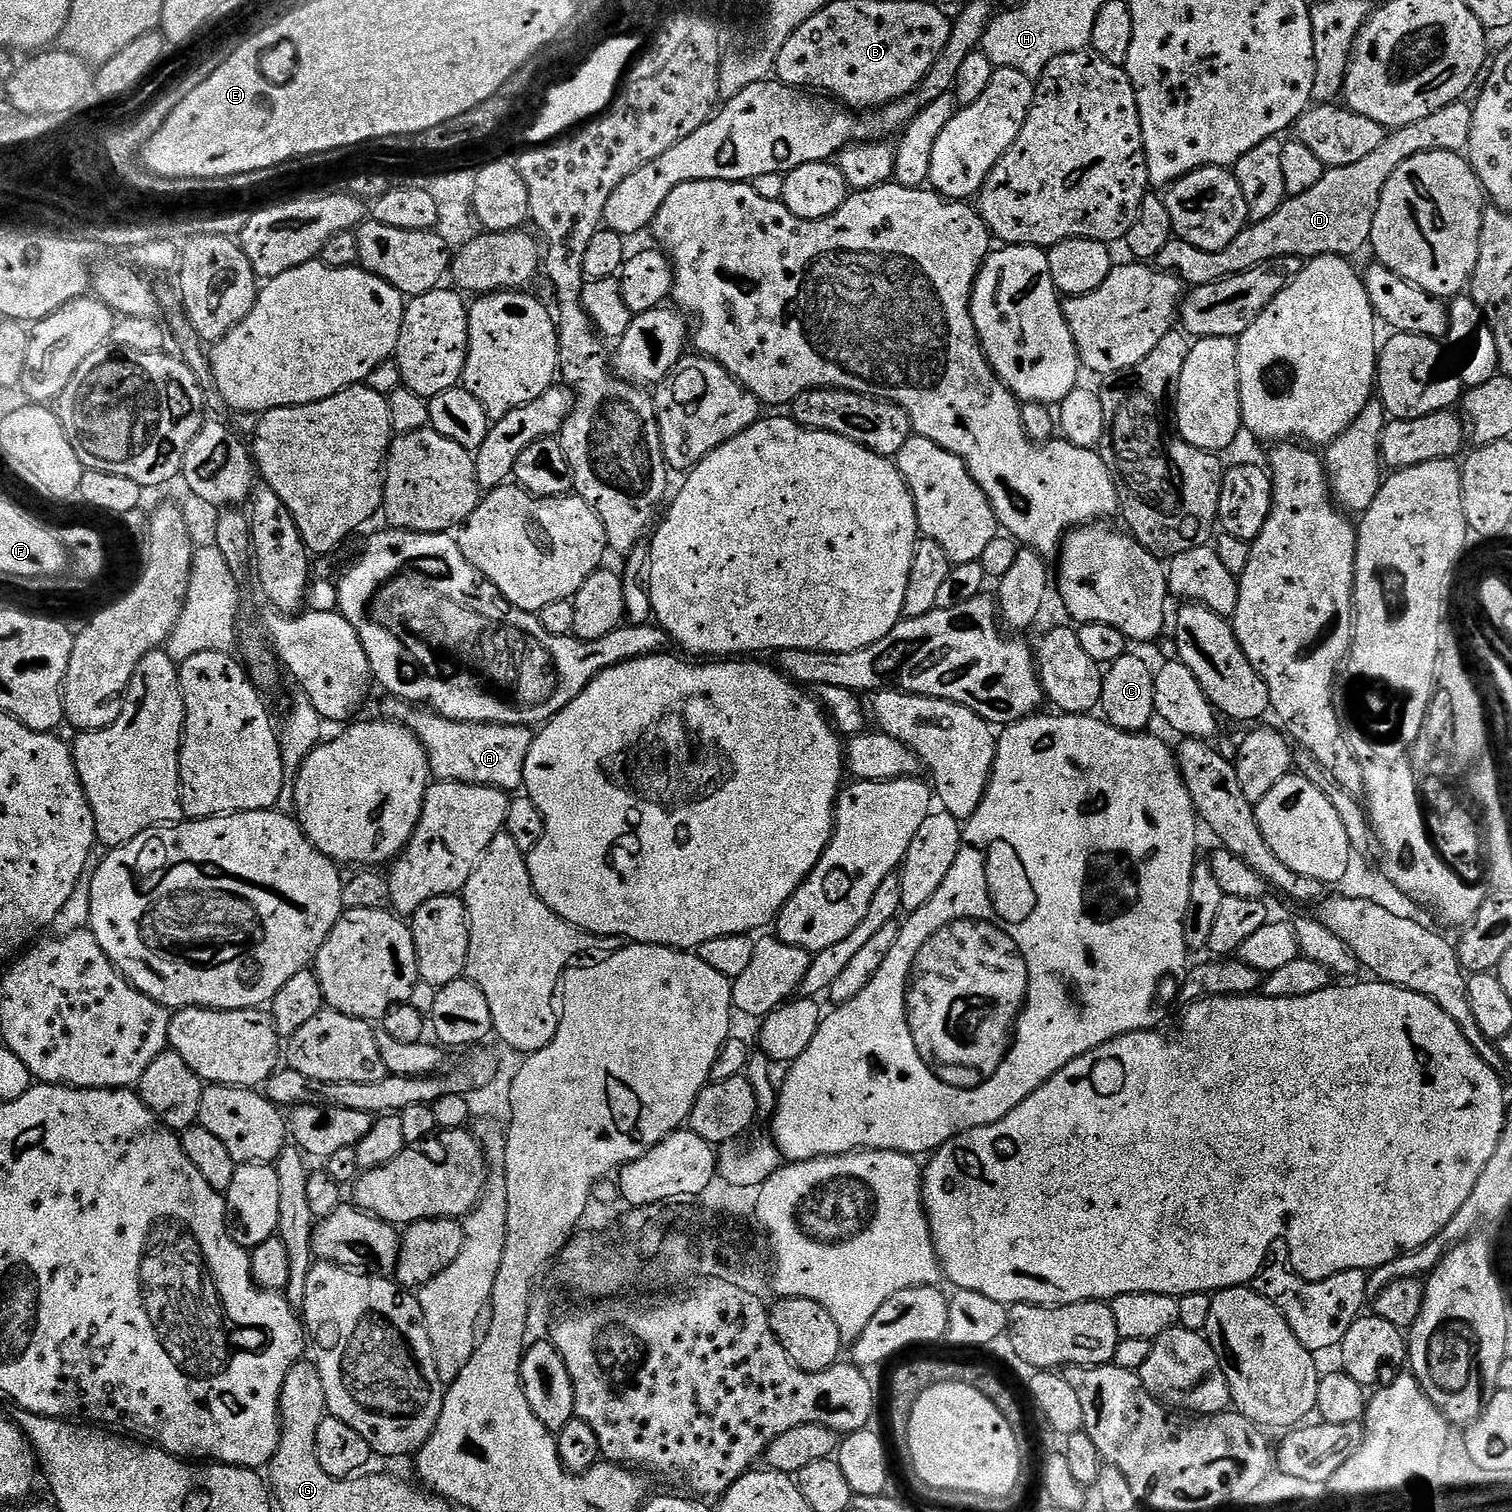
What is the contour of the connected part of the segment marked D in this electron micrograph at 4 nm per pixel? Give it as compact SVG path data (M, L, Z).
M1468 102L1442 106L1442 110L1418 122L1410 122L1404 128L1391 131L1382 146L1378 146L1378 150L1362 162L1328 168L1322 179L1310 186L1310 190L1285 199L1284 205L1270 214L1270 218L1249 223L1244 232L1230 242L1230 246L1211 252L1194 246L1188 240L1173 238L1154 257L1155 263L1163 271L1179 276L1185 285L1199 286L1237 276L1251 268L1280 262L1289 256L1355 257L1355 252L1371 241L1374 222L1380 213L1380 199L1394 170L1398 170L1402 162L1414 158L1414 154L1434 151L1463 153L1470 142L1473 113L1473 105Z

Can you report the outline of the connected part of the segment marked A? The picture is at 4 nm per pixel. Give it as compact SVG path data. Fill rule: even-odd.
M408 706L403 723L415 732L428 751L430 772L437 781L458 784L484 784L515 793L524 783L524 767L532 749L534 735L531 727L523 724L471 724L451 720L435 710Z

